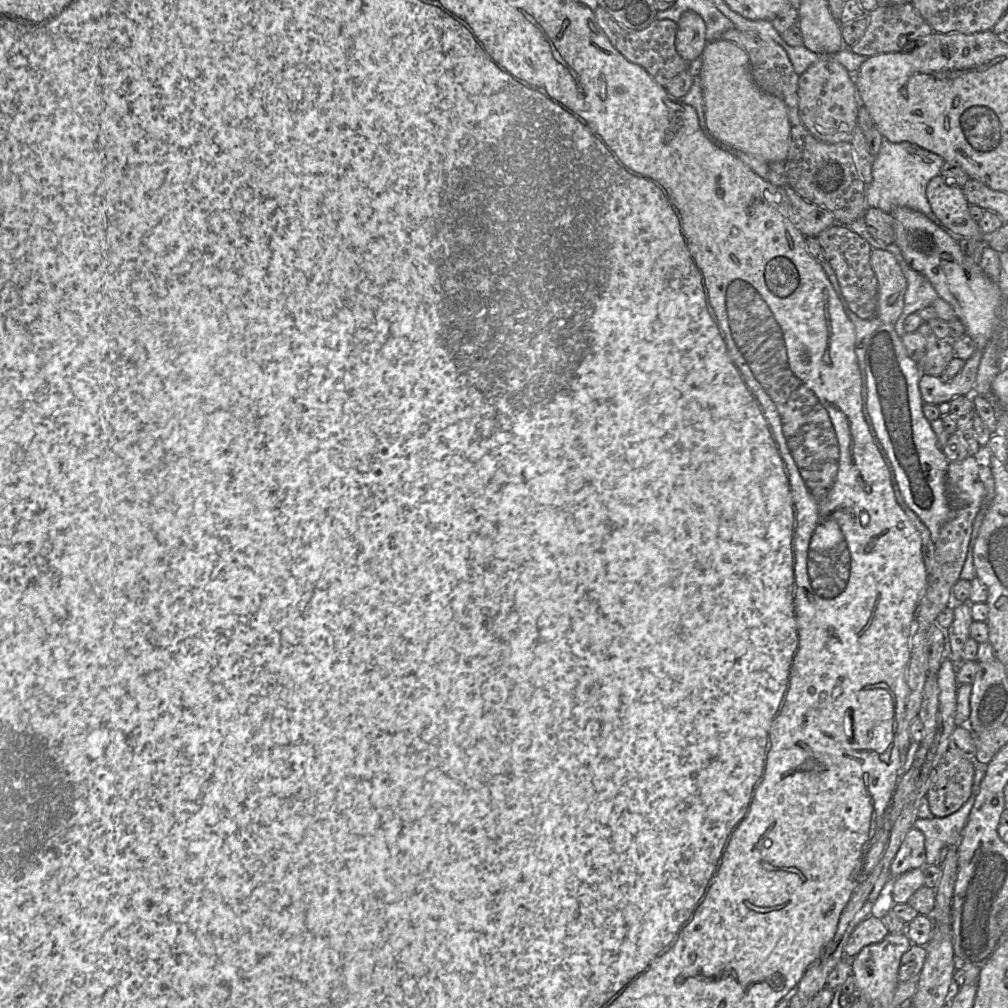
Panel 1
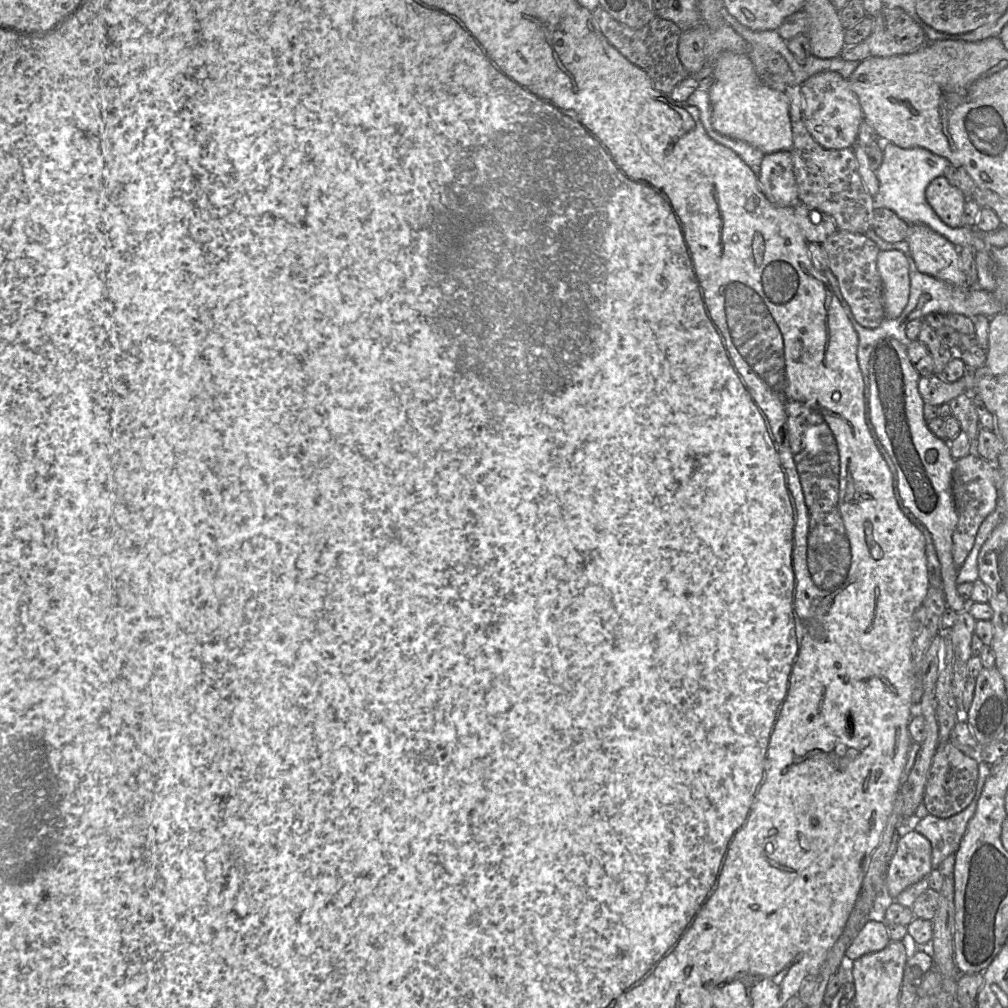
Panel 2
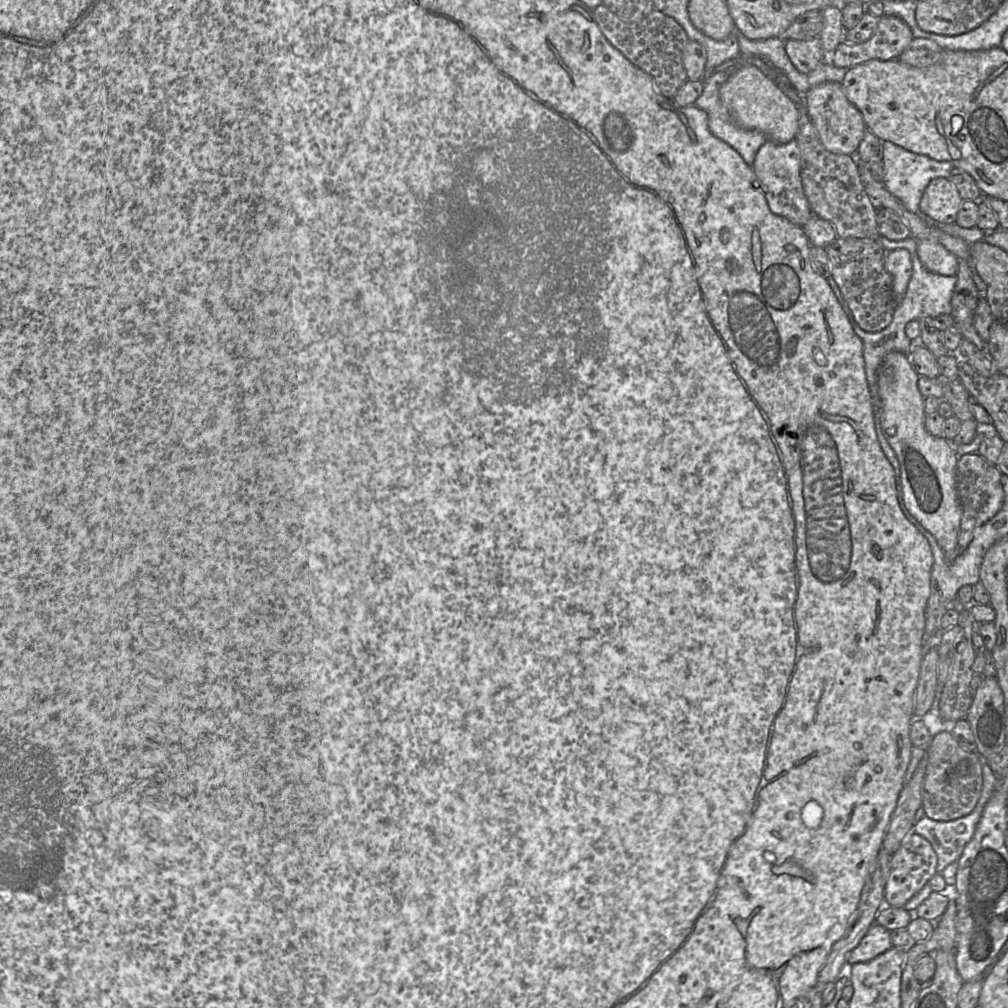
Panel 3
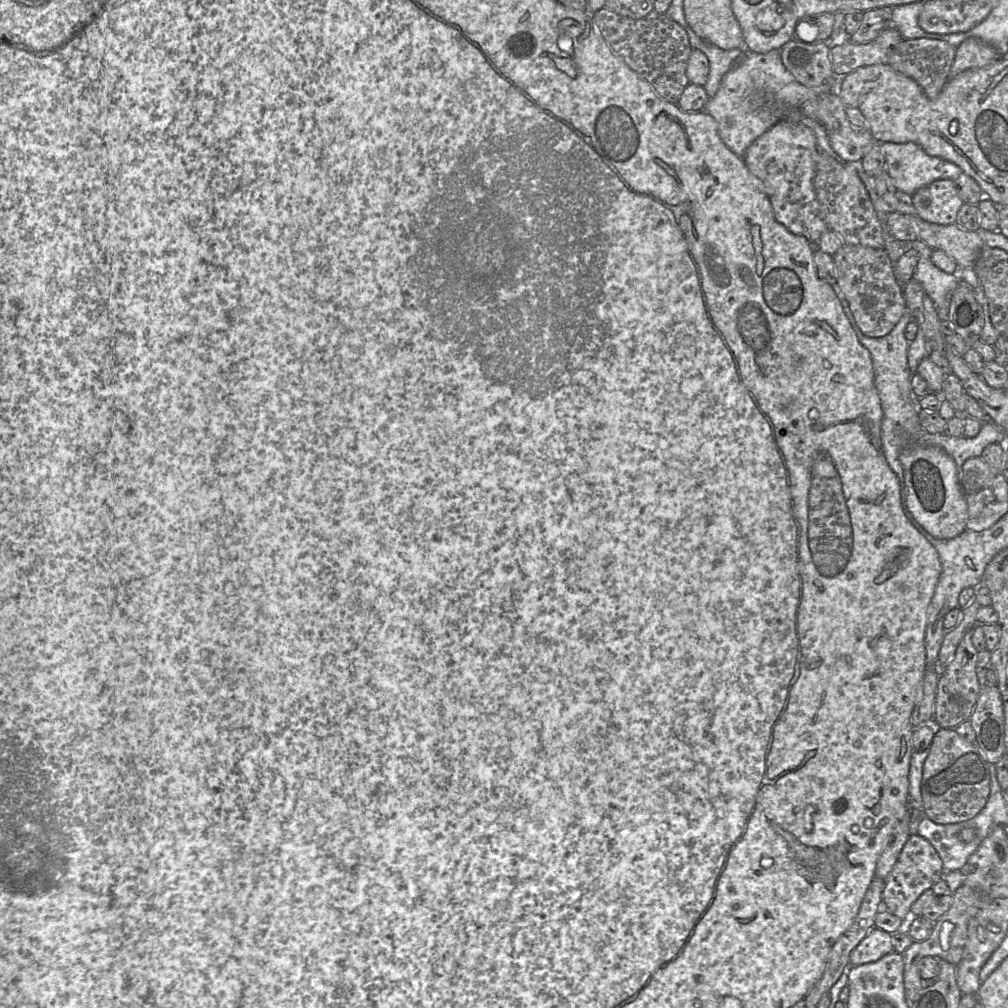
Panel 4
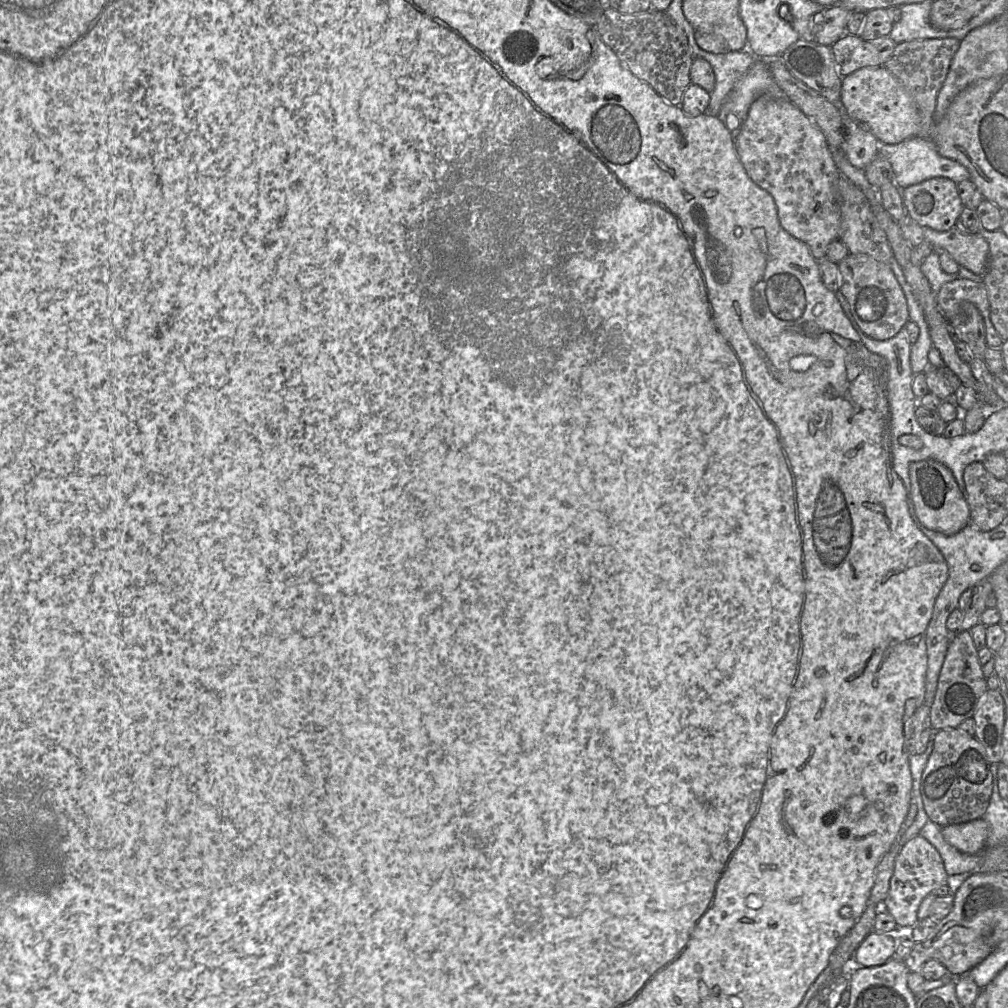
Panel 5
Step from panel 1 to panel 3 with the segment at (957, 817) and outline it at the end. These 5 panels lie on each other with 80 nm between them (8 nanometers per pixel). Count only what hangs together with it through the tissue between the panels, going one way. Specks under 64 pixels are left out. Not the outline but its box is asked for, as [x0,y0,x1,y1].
[913,761,997,873]

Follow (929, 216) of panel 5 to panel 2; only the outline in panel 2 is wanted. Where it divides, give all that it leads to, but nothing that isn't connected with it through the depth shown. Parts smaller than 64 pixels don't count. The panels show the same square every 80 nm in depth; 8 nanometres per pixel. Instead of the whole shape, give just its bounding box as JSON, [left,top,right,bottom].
[925,176,967,228]

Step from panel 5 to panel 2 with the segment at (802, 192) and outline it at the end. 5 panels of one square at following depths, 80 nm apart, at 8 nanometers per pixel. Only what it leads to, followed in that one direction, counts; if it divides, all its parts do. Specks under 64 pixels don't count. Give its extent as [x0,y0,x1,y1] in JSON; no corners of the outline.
[758,151,799,207]

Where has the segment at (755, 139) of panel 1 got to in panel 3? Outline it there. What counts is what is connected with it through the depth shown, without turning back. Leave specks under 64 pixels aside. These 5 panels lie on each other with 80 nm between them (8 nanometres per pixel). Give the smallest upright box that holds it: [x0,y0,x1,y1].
[720,64,799,144]

